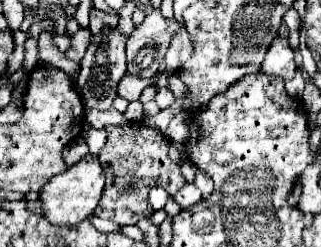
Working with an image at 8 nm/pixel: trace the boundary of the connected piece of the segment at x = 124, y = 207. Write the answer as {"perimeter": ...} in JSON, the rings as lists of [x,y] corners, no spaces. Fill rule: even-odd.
{"perimeter":[[[128,123],[124,127],[110,125],[106,127],[106,133],[108,139],[98,157],[106,173],[106,185],[94,213],[120,225],[134,225],[152,213],[148,203],[148,191],[152,187],[162,187],[174,195],[186,185],[186,181],[180,173],[180,165],[168,157],[168,139],[156,129],[150,129],[142,123]]]}

